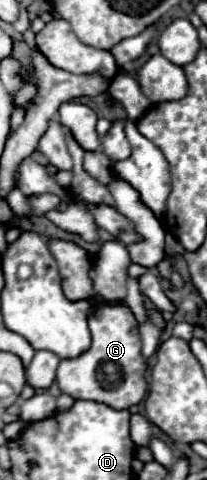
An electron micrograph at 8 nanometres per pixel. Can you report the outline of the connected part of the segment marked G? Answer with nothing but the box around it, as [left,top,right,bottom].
[56,303,148,409]

